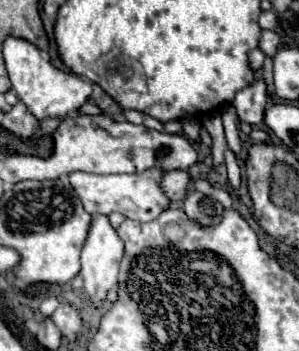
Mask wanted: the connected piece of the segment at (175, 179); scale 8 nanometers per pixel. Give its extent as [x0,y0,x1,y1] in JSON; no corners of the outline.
[160,170,188,202]

